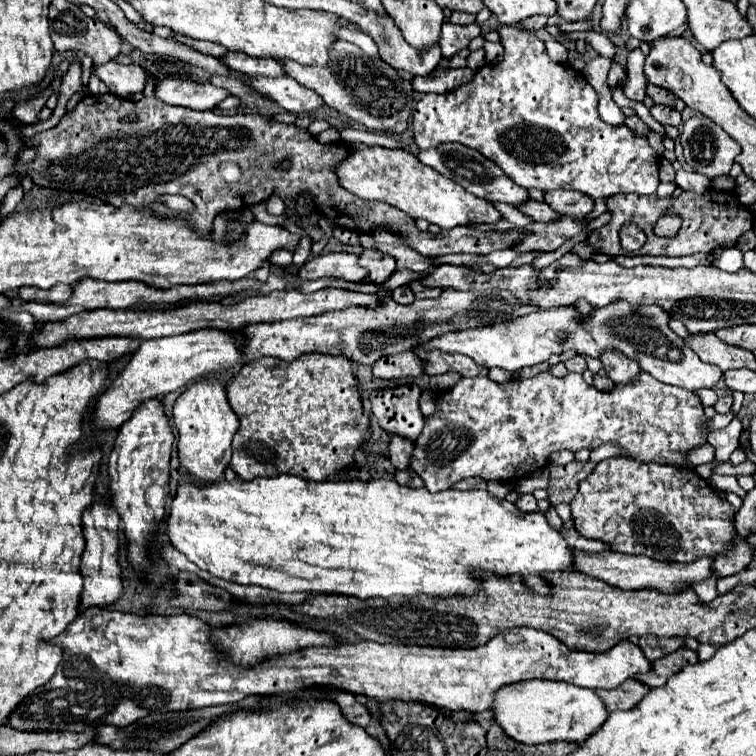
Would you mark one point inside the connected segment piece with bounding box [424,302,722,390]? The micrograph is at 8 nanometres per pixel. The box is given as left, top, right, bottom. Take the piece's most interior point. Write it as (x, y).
(644, 335)

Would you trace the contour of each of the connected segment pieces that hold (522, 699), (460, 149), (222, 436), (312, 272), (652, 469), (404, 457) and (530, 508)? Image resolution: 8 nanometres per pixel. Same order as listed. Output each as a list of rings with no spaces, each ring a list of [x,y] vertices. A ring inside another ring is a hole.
[[[552,680],[506,684],[506,688],[500,688],[498,696],[494,698],[492,714],[494,722],[498,722],[502,732],[522,744],[544,744],[556,740],[582,744],[608,718],[608,710],[604,708],[596,692],[578,688],[568,682]]]
[[[446,142],[440,144],[438,148],[428,148],[428,150],[420,150],[418,152],[418,160],[422,164],[428,164],[430,168],[434,168],[436,172],[440,172],[442,176],[454,180],[456,184],[460,184],[466,192],[484,198],[488,202],[506,202],[512,206],[518,206],[522,202],[528,200],[528,192],[524,188],[520,188],[518,184],[514,184],[492,160],[484,158],[478,150],[466,148],[462,144],[454,144],[454,142]]]
[[[202,378],[190,384],[174,404],[174,424],[178,428],[178,456],[186,472],[202,482],[222,478],[232,456],[232,436],[238,430],[238,416],[226,400],[224,384],[216,378]]]
[[[346,252],[320,254],[298,270],[298,278],[302,280],[318,280],[324,276],[342,278],[348,282],[364,282],[368,278],[366,270],[358,264],[358,256]]]
[[[608,458],[596,464],[592,474],[588,474],[570,502],[574,528],[590,540],[600,540],[614,552],[648,556],[660,562],[694,562],[700,556],[716,556],[730,548],[734,536],[734,508],[722,500],[708,480],[698,478],[696,470],[682,470],[668,464],[638,464],[630,458]]]
[[[392,436],[390,438],[388,458],[390,458],[390,462],[392,462],[392,466],[396,470],[406,470],[408,468],[408,462],[410,462],[410,456],[412,456],[412,448],[414,448],[412,440],[406,440],[402,436]]]
[[[524,494],[516,500],[516,506],[522,510],[522,512],[536,512],[538,506],[536,506],[536,498],[532,494]]]

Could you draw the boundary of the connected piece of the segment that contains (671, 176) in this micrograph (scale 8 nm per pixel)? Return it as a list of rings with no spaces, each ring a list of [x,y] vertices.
[[[661,159],[659,168],[659,177],[663,182],[673,182],[675,179],[676,171],[672,164],[666,159]]]

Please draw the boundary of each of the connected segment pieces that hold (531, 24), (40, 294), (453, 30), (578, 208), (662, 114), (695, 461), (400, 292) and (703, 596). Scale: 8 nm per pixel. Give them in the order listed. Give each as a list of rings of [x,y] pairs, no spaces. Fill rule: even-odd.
[[[532,16],[532,18],[522,20],[522,22],[520,22],[520,26],[522,26],[522,28],[526,28],[526,30],[542,30],[542,28],[546,26],[546,22],[548,22],[548,18],[546,18],[546,16]]]
[[[58,284],[58,286],[52,286],[52,288],[48,288],[48,290],[34,290],[34,298],[28,298],[26,296],[26,300],[36,300],[36,298],[40,298],[40,300],[50,300],[50,302],[66,302],[70,296],[72,296],[72,292],[74,292],[74,288],[72,286],[66,286],[66,284]]]
[[[478,22],[470,24],[470,26],[454,26],[454,24],[444,24],[442,26],[442,34],[440,34],[440,48],[442,48],[442,56],[450,58],[454,56],[458,50],[468,48],[468,42],[476,36],[482,34],[482,26]]]
[[[554,190],[554,192],[544,192],[544,202],[554,208],[558,214],[570,214],[584,218],[586,214],[592,212],[592,198],[588,198],[582,192],[574,190]]]
[[[652,106],[650,108],[650,114],[662,124],[662,126],[680,126],[680,112],[678,110],[674,110],[674,108],[670,108],[670,106]]]
[[[700,444],[700,446],[686,452],[686,462],[692,468],[696,468],[700,464],[706,464],[706,462],[712,462],[712,460],[714,460],[714,448],[710,444]]]
[[[401,286],[393,290],[392,299],[400,304],[411,304],[416,299],[410,286]]]
[[[710,578],[702,582],[692,584],[692,588],[703,602],[708,603],[718,596],[716,583],[716,579]]]

